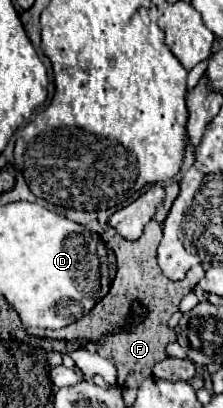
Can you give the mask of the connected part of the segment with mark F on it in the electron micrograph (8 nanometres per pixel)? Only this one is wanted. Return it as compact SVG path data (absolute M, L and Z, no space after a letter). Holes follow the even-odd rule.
M150 221L142 233L140 239L128 241L124 239L116 229L108 227L102 235L106 243L112 245L118 261L118 273L110 285L110 293L82 319L76 323L64 327L64 329L38 329L38 327L28 327L26 331L36 337L48 337L48 339L88 339L88 341L98 341L102 339L102 353L112 359L112 363L118 369L118 385L128 387L128 389L138 389L142 381L152 377L152 367L160 363L162 359L168 357L166 345L176 341L176 331L168 327L168 319L172 317L174 311L178 311L178 303L182 301L184 295L188 295L196 283L204 277L202 265L196 265L194 269L188 271L188 277L182 281L170 281L162 277L158 263L156 263L156 247L158 241L162 239L162 225L158 221ZM132 301L146 305L146 313L140 321L130 321L130 311L132 311Z

